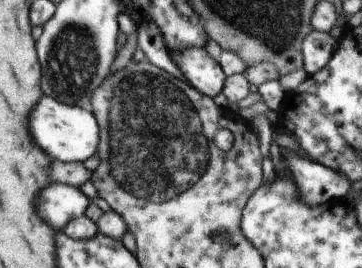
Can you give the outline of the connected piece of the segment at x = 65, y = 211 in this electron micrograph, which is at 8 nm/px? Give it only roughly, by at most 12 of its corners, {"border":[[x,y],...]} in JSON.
{"border":[[50,181],[36,207],[54,231],[85,215],[80,188]]}

